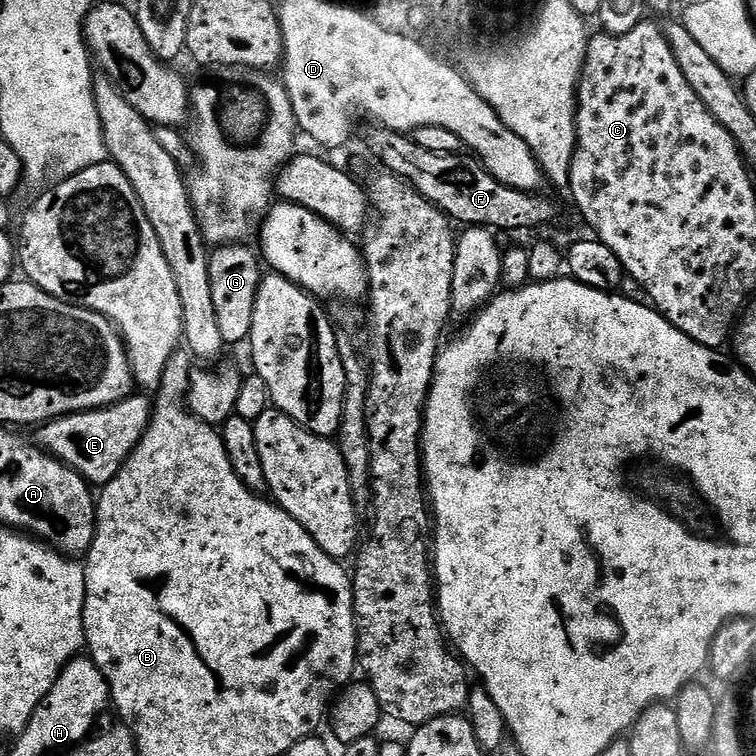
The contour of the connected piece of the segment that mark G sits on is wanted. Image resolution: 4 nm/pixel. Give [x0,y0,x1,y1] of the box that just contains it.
[208,243,262,345]

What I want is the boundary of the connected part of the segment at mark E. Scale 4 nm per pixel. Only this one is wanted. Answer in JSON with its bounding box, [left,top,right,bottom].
[35,399,144,486]

